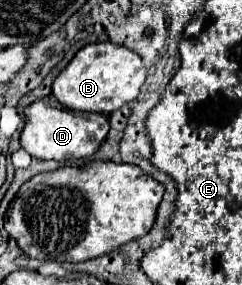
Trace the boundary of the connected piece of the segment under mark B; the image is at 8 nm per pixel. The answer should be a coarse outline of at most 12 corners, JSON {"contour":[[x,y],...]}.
{"contour":[[82,47],[52,83],[72,111],[110,115],[146,79],[138,53]]}

